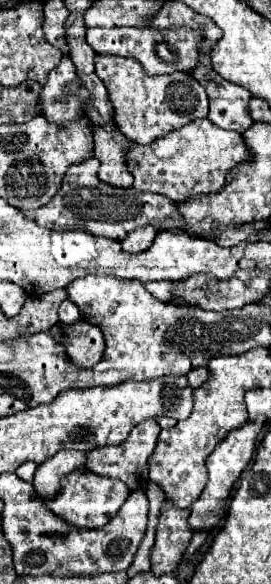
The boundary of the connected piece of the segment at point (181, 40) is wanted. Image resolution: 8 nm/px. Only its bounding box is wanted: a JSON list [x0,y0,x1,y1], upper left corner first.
[87,28,201,74]

